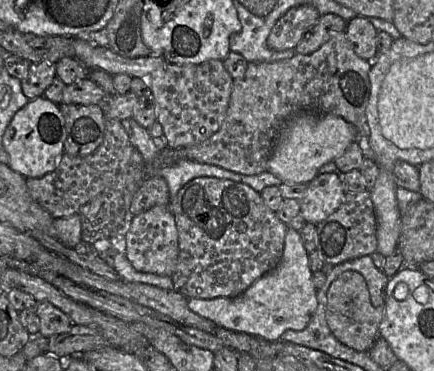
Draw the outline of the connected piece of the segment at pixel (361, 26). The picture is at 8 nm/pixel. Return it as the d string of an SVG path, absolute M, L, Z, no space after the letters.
M356 16L347 21L345 34L355 53L368 61L378 55L378 29L363 16Z

